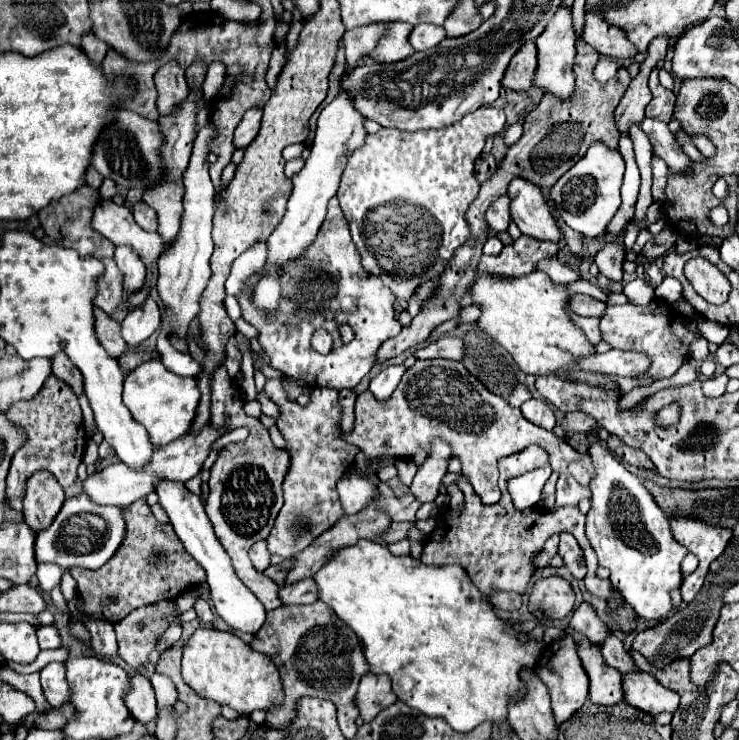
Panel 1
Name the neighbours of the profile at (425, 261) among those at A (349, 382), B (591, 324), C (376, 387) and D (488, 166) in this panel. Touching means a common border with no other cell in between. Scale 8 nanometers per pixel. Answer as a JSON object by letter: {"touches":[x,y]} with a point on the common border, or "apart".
{"A":{"touches":[359,253]},"B":"apart","C":"apart","D":{"touches":[474,169]}}

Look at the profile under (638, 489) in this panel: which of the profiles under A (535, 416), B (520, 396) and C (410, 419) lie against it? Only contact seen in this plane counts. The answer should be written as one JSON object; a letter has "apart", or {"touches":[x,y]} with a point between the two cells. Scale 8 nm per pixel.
{"A":"apart","B":"apart","C":{"touches":[593,465]}}

